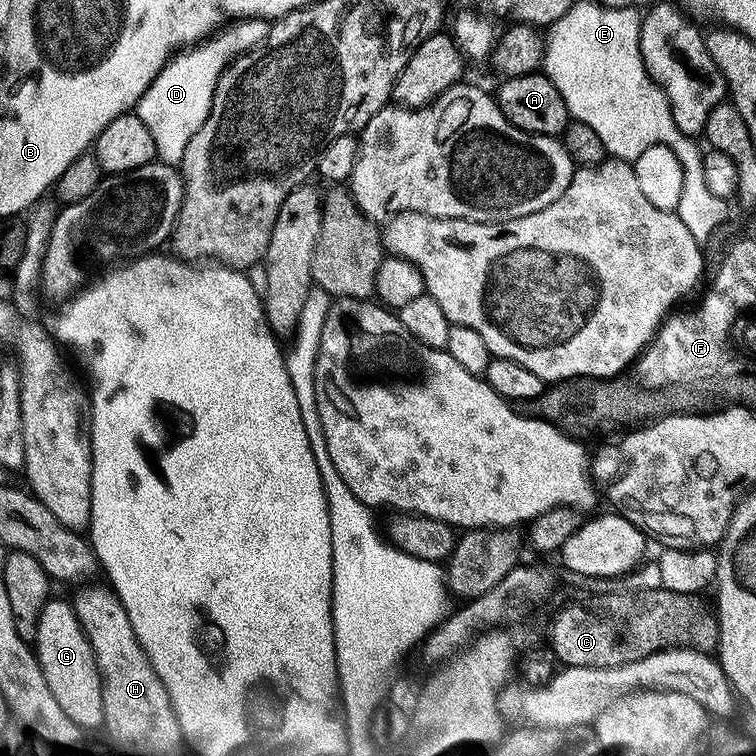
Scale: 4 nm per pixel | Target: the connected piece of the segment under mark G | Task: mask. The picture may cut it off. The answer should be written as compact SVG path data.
M52 598L42 610L38 618L34 651L46 683L55 701L62 706L63 713L81 730L99 729L104 722L100 667L96 665L96 656L92 653L86 634L80 629L76 611L67 599Z

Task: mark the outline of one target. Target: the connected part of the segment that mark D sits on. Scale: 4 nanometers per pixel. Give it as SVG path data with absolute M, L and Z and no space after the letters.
M249 18L229 23L227 27L188 51L175 53L163 65L137 102L134 111L150 130L161 164L179 165L190 138L194 138L202 122L206 122L206 114L212 105L212 95L221 72L237 56L247 52L255 44L261 44L266 38L270 24L266 20Z

